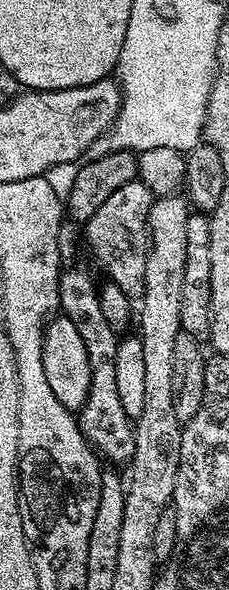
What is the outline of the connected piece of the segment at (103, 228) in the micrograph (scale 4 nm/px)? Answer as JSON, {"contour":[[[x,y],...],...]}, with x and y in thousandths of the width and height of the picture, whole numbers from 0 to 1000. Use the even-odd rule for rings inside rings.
{"contour":[[[563,308],[541,319],[507,319],[507,325],[489,325],[489,332],[472,332],[472,339],[454,339],[437,354],[367,378],[376,417],[397,434],[463,463],[459,469],[502,478],[572,508],[616,507],[629,495],[629,447],[646,422],[638,375],[672,337],[672,327],[624,308]]]}

